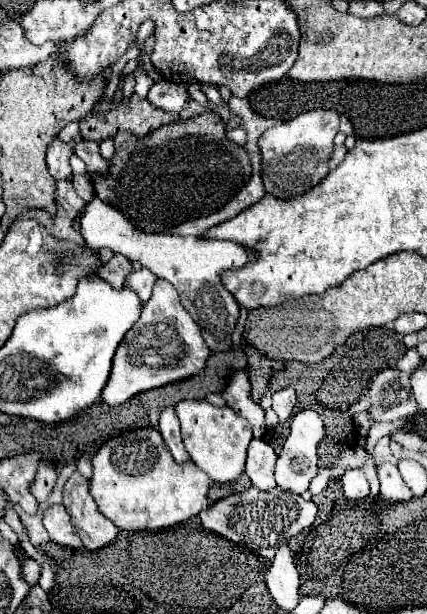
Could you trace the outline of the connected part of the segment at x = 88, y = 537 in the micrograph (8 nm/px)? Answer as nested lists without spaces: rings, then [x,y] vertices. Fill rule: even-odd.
[[[74,472],[66,482],[64,506],[88,550],[98,550],[116,538],[118,528],[100,514],[90,494],[90,482],[80,472]]]

